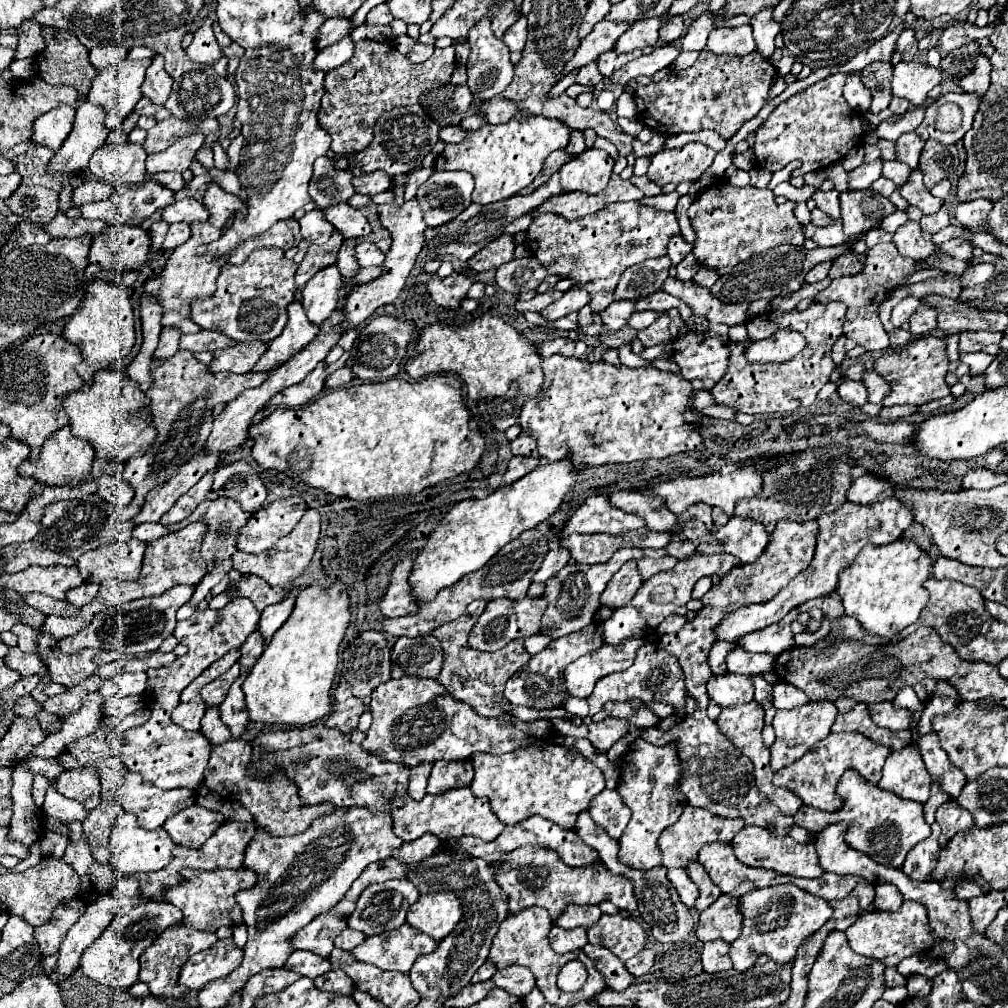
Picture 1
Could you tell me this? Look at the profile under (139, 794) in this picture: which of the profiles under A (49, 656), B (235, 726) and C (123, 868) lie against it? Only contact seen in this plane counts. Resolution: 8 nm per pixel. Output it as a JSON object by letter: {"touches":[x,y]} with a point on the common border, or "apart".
{"A":"apart","B":"apart","C":{"touches":[138,822]}}

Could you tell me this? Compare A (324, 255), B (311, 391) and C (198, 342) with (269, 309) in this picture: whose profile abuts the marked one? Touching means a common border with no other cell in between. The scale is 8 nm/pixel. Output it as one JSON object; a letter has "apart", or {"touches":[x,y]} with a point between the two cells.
{"A":{"touches":[294,279]},"B":"apart","C":{"touches":[220,332]}}

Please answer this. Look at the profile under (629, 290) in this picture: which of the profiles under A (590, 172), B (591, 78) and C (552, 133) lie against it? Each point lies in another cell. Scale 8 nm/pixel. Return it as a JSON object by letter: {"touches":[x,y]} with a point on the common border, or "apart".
{"A":"apart","B":"apart","C":"apart"}

